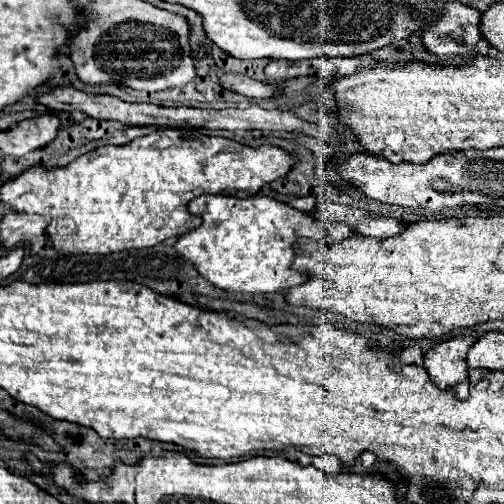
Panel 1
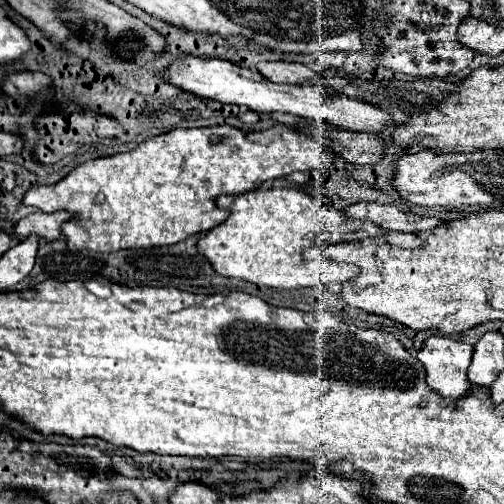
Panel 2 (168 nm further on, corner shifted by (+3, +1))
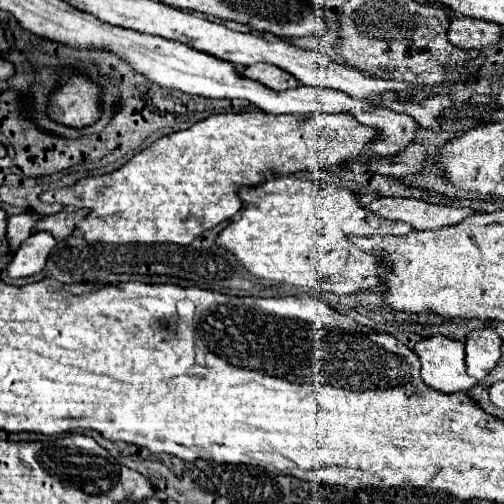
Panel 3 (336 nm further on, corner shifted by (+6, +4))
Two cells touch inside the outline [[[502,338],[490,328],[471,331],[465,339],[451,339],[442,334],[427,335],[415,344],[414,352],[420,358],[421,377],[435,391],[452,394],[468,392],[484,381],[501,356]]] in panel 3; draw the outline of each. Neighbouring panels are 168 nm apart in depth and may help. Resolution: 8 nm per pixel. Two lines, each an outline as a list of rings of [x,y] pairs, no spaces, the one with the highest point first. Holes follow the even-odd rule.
[[[481,328],[468,333],[464,342],[467,373],[480,383],[500,359],[503,340],[493,329]]]
[[[427,335],[415,346],[414,352],[421,363],[421,377],[435,391],[447,394],[468,392],[478,384],[467,373],[464,339]]]

